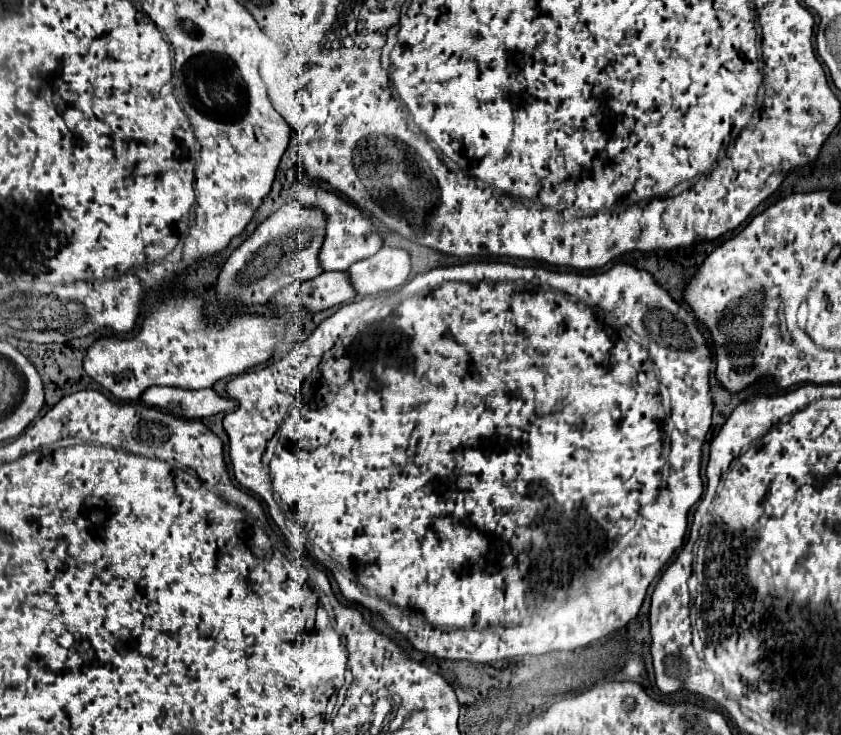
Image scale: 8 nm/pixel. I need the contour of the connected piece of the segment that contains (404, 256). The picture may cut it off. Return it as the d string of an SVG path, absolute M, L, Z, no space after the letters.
M383 246L367 260L355 262L347 274L349 282L359 296L375 296L395 290L407 282L411 272L409 254L401 248Z

